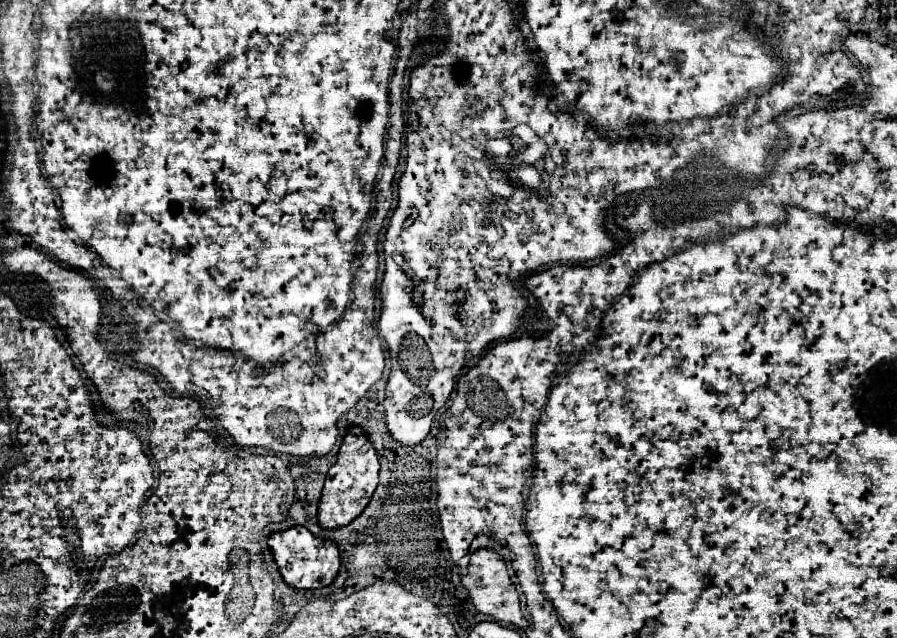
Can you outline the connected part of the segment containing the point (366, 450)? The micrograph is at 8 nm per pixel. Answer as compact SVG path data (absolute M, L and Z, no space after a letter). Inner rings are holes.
M351 427L341 443L337 461L329 469L325 479L323 495L319 501L319 525L323 529L339 529L349 525L351 519L359 517L377 487L377 475L379 475L379 461L371 441L363 433L363 429Z

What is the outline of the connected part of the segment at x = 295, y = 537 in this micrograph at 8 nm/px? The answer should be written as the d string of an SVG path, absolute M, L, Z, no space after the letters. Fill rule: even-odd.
M291 527L283 533L273 533L267 539L267 545L273 553L273 559L279 567L279 573L283 581L295 589L321 589L333 583L333 579L339 573L341 559L339 559L339 549L331 541L321 541L313 537L307 529L303 527Z

